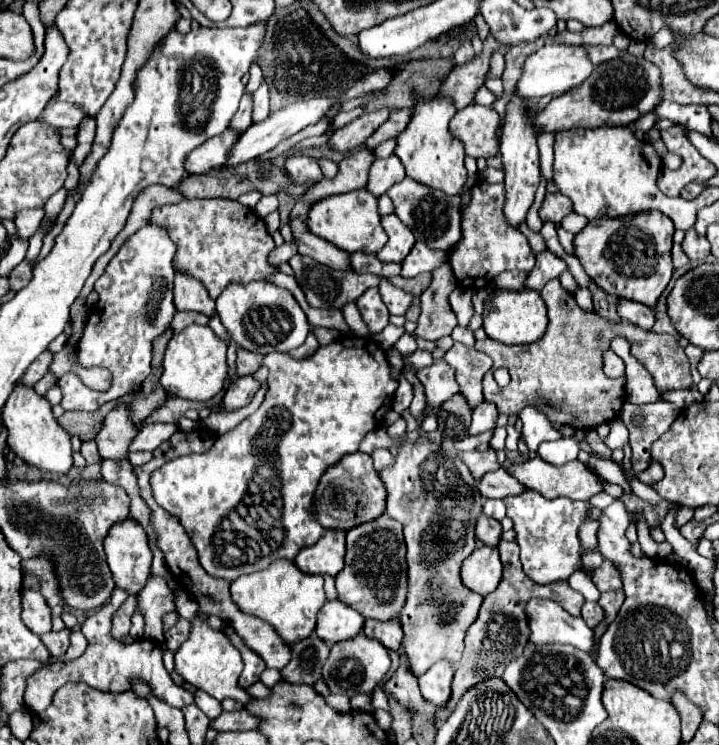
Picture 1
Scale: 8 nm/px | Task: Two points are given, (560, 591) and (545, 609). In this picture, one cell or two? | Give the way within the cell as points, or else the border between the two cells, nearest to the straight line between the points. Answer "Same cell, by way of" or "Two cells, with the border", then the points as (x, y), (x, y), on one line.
Two cells, with the border (529, 641), (531, 629), (529, 628), (526, 607), (529, 600), (533, 598), (557, 601), (569, 614), (581, 617)

